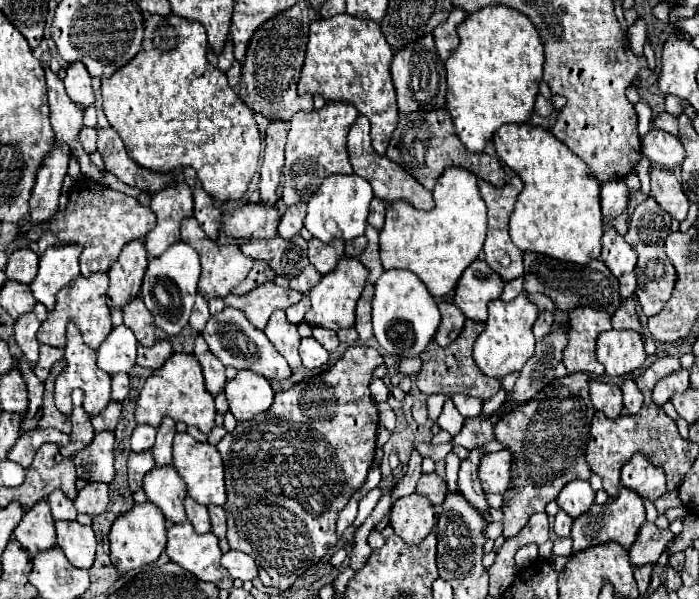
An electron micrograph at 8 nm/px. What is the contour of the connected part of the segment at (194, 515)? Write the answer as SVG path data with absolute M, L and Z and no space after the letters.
M185 497L185 511L187 511L187 519L193 523L197 533L209 533L211 531L211 523L209 523L209 513L207 507L195 503L191 497Z

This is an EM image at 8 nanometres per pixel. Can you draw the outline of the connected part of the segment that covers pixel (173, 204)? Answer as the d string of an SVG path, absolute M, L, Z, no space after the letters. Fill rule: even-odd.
M177 183L153 195L151 211L157 215L157 225L145 239L149 259L159 257L169 245L181 241L181 221L193 217L193 195L187 183Z

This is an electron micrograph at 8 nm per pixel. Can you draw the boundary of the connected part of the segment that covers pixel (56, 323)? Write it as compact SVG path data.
M95 273L89 277L79 277L71 281L63 291L57 295L57 305L49 313L49 317L41 323L37 331L37 341L43 345L51 347L65 347L65 335L67 335L67 323L73 321L79 331L85 337L85 345L91 349L99 349L99 345L105 341L105 337L111 333L111 313L107 307L107 287L109 287L109 277L107 273Z

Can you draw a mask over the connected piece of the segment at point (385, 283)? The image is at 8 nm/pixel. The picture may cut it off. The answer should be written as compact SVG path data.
M391 269L385 271L377 285L373 297L373 331L377 343L391 355L397 357L419 357L427 343L435 337L441 315L433 295L427 291L425 283L409 271Z

